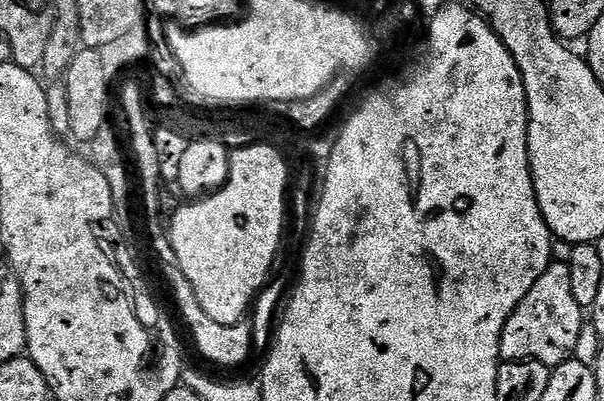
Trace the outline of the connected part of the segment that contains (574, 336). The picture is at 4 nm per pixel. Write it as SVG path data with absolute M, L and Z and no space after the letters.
M553 261L506 320L500 337L500 357L505 362L538 360L553 368L560 366L575 355L572 353L580 342L584 322L586 326L585 311L574 300L568 263Z

